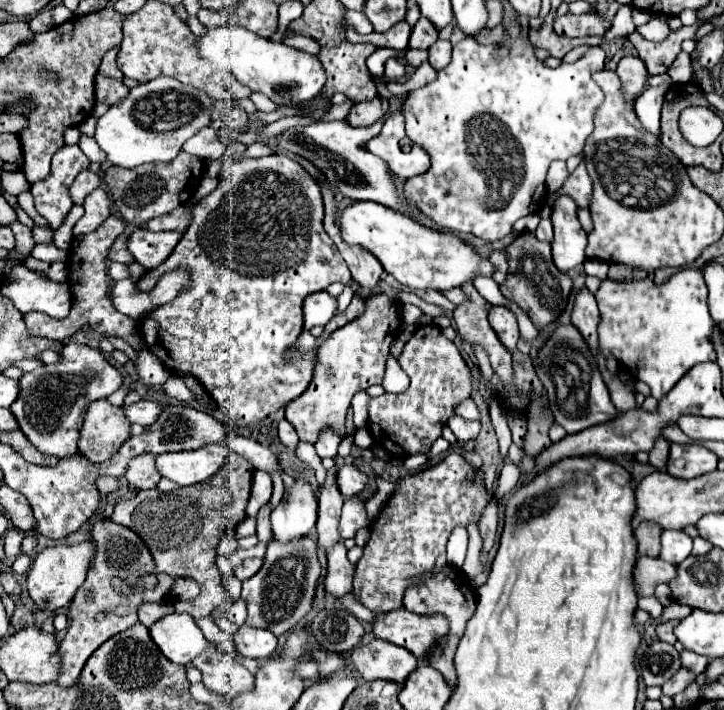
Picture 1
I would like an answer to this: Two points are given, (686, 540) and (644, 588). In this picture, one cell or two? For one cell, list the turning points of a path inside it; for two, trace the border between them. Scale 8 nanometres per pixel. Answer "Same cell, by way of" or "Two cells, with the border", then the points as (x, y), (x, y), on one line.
Two cells, with the border (659, 556), (664, 561), (669, 561), (671, 564), (678, 564)

